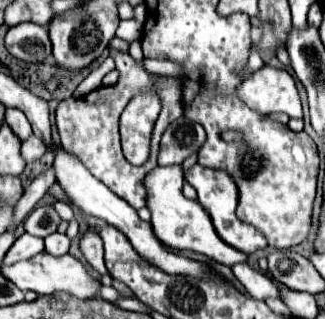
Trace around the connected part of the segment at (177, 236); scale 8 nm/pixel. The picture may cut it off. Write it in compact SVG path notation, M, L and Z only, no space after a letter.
M157 166L151 174L143 178L145 190L147 190L147 208L151 212L151 226L155 230L155 236L171 248L177 250L195 250L199 254L209 256L209 260L223 264L223 266L233 266L237 262L247 262L247 254L235 250L233 246L227 246L217 234L211 224L211 218L205 214L203 206L199 202L191 202L183 196L181 186L183 186L183 172L181 166L167 166L161 168Z

